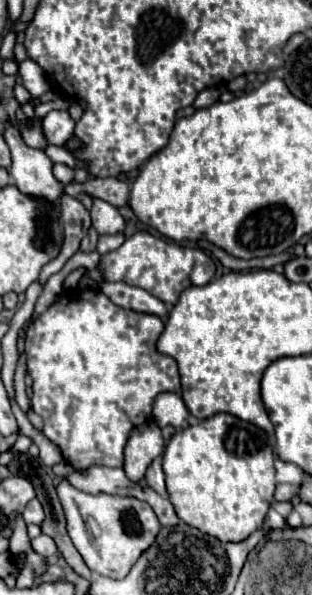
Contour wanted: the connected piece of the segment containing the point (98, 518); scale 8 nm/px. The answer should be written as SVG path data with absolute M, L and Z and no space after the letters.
M61 480L61 484L57 486L57 494L63 504L67 532L75 548L93 572L107 578L127 576L135 560L139 560L139 556L153 544L161 528L153 508L137 498L121 498L111 494L91 496L73 488L71 484L67 484L67 480Z

